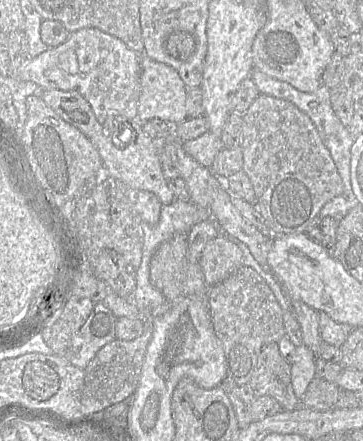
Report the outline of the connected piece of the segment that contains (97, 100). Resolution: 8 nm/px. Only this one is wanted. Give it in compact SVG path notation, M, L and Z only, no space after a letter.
M82 28L69 39L48 49L21 68L18 81L33 82L41 91L77 91L90 104L100 124L109 117L137 119L141 87L141 56L122 40L97 28Z

